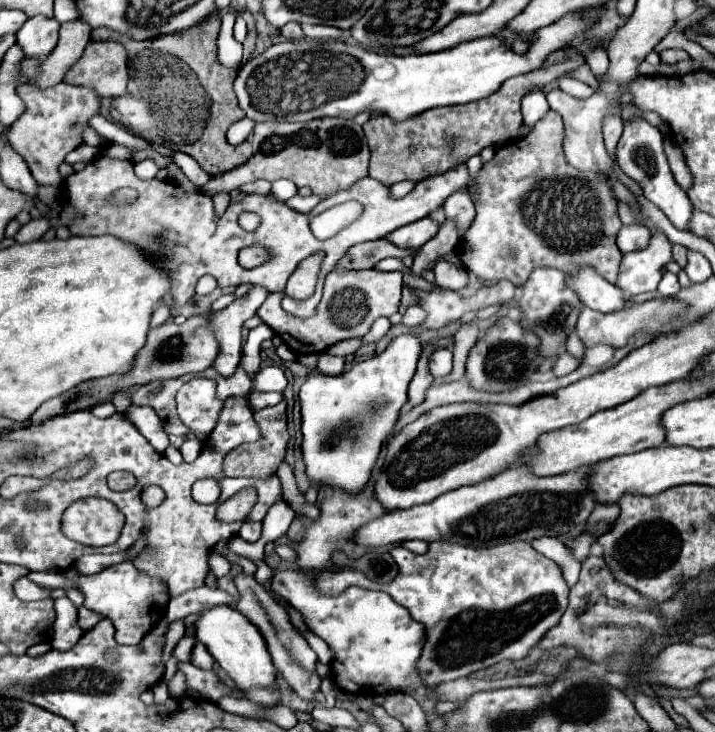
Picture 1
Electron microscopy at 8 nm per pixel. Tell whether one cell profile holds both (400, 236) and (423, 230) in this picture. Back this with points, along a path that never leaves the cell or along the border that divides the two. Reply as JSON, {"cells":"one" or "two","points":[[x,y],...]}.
{"cells":"one","points":[[411,232]]}

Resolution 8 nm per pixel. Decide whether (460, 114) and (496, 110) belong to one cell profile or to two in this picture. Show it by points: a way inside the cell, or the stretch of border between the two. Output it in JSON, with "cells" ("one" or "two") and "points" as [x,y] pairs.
{"cells":"one","points":[[478,117]]}

